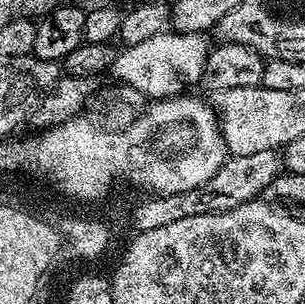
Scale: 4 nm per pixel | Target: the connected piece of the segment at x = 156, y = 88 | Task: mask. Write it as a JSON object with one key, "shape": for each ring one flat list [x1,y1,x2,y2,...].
{"shape":[[175,30,160,31,146,42,139,42,138,45,121,47,117,51,114,62,110,69,110,76,113,76,117,85,125,84,134,90,138,90,149,101,166,100,170,96,179,96,193,84,199,85,202,74,206,70,206,58,210,51,209,37,202,32,177,32]]}

